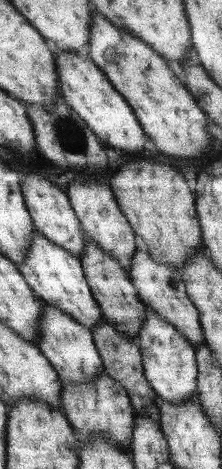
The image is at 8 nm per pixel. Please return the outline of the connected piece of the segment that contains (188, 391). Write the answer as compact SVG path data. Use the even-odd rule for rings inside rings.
M145 307L145 320L137 335L144 378L158 399L168 404L184 404L197 392L197 363L193 348L169 323Z

